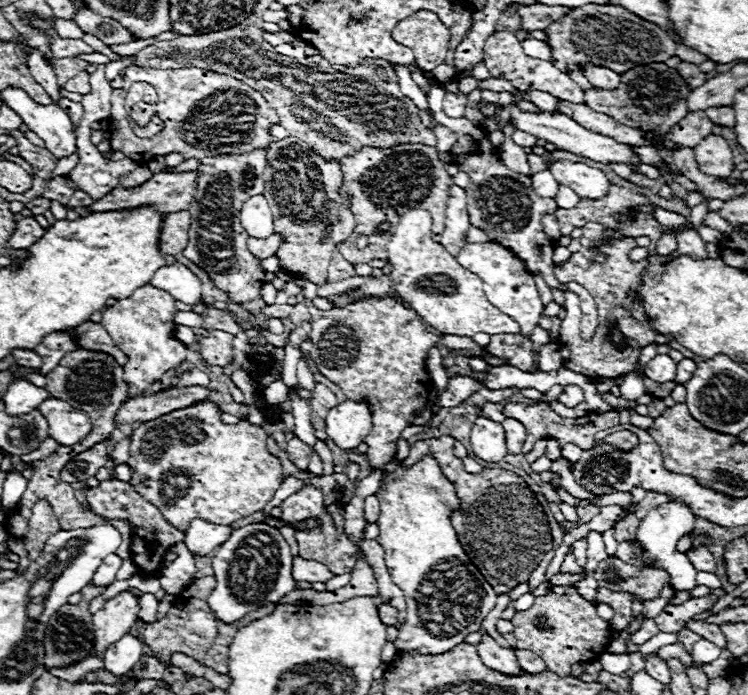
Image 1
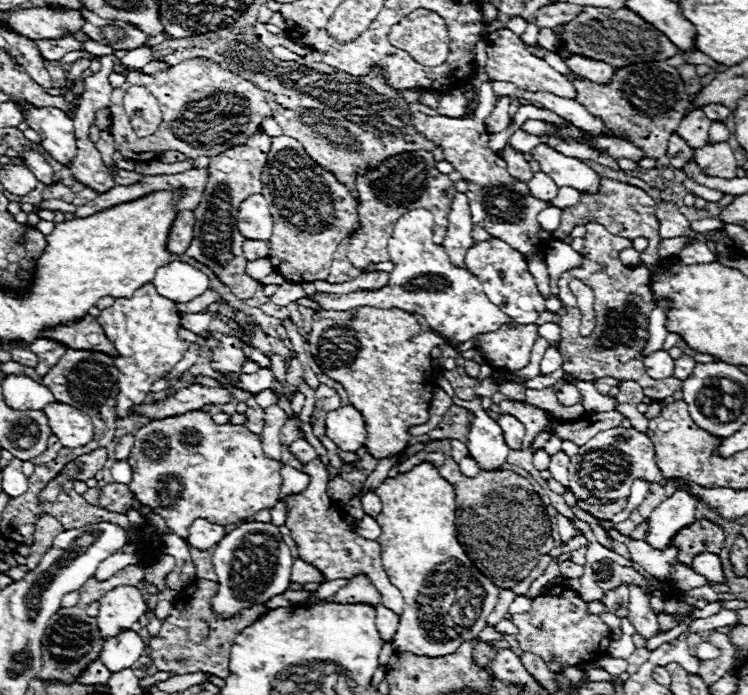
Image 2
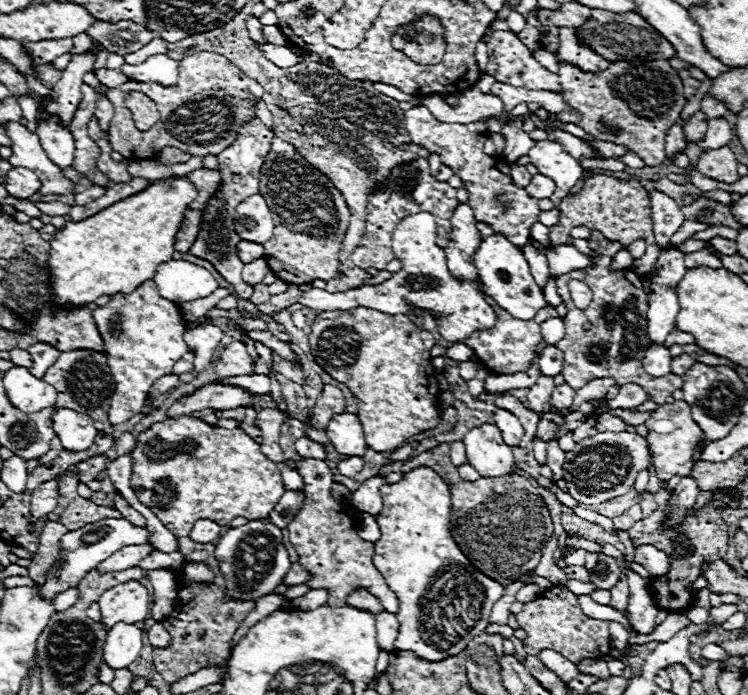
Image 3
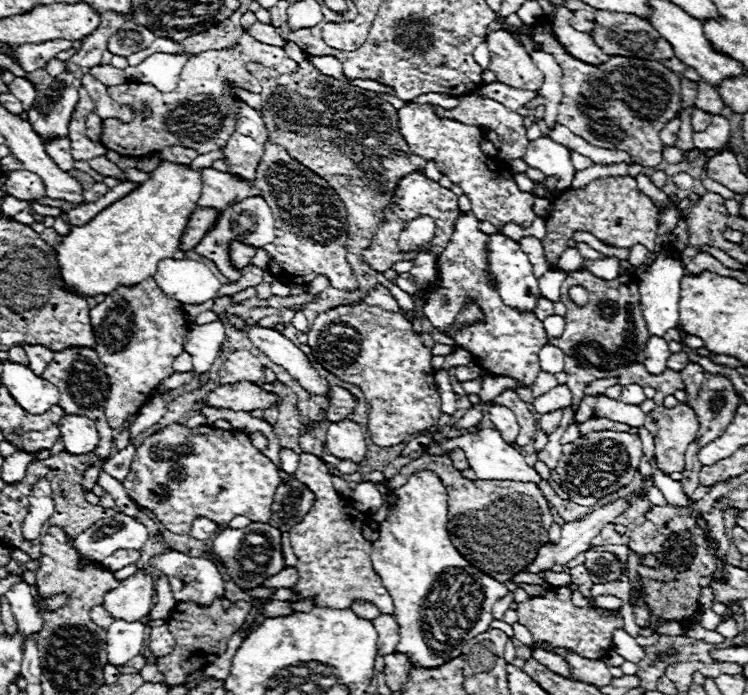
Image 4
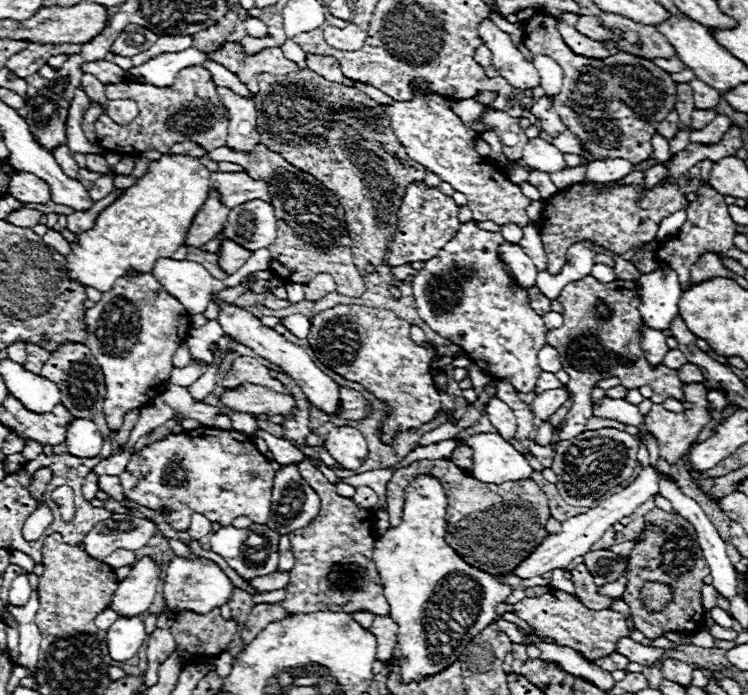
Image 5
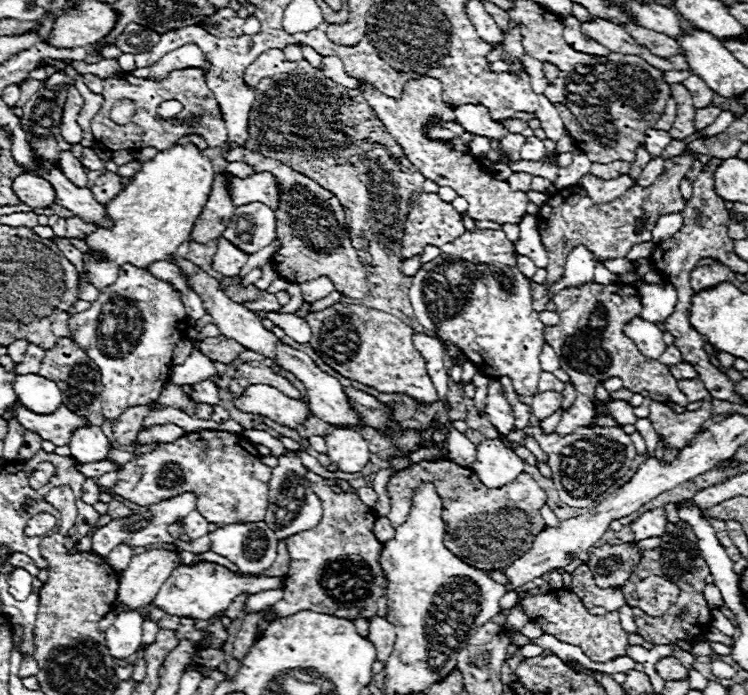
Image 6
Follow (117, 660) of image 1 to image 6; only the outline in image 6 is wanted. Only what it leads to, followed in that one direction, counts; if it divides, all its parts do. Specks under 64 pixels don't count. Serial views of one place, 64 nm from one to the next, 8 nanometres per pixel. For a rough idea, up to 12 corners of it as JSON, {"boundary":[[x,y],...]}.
{"boundary":[[122,612],[106,630],[114,658],[142,646],[140,612]]}

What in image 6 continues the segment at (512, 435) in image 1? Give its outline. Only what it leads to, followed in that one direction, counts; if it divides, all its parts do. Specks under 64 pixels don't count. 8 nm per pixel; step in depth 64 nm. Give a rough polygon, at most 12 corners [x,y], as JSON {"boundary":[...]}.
{"boundary":[[490,380],[486,414],[492,426],[508,436],[514,430],[514,412]]}

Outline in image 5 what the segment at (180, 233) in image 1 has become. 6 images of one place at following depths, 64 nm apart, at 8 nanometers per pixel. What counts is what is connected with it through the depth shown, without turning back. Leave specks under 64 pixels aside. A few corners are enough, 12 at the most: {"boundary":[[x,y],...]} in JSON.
{"boundary":[[216,192],[190,224],[186,246],[202,246],[226,224],[228,208]]}

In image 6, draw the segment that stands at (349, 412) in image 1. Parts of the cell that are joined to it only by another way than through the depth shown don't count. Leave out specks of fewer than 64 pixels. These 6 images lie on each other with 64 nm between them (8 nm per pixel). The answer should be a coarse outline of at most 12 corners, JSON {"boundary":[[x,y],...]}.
{"boundary":[[336,428],[326,436],[328,458],[342,472],[368,464],[366,440]]}

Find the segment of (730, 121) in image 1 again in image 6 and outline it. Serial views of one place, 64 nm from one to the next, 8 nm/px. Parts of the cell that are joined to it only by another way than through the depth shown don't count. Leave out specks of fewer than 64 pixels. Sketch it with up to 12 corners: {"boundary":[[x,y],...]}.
{"boundary":[[698,76],[682,82],[696,108],[712,104],[714,92]]}

